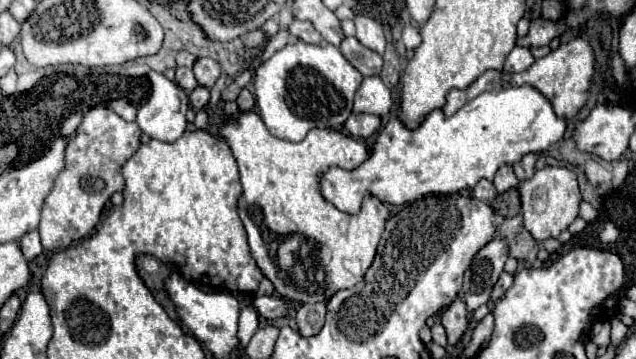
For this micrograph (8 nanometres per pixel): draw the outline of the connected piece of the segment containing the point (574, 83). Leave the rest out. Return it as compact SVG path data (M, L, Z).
M578 36L578 38L572 38L564 44L560 44L548 56L536 60L524 72L524 84L530 84L536 90L540 90L550 100L558 118L570 120L580 112L580 108L590 98L590 86L592 86L592 80L594 80L594 72L596 72L594 50L584 36Z

